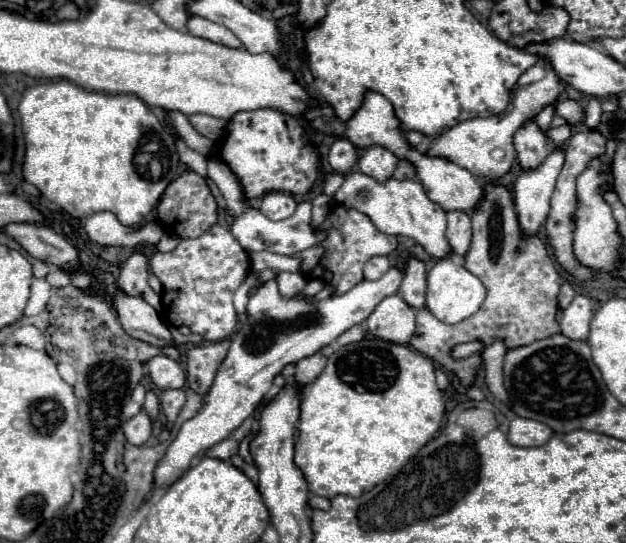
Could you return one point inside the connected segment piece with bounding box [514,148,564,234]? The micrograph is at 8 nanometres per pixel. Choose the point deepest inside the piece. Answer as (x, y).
(532, 191)

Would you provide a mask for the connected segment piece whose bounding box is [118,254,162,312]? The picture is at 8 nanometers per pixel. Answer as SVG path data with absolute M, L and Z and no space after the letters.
M132 254L122 264L122 272L118 276L118 288L126 294L142 296L154 310L162 310L160 296L148 286L148 258L146 254Z

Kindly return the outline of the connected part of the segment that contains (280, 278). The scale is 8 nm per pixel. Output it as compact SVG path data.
M278 272L274 280L278 284L280 294L286 298L294 298L306 286L306 278L300 272Z

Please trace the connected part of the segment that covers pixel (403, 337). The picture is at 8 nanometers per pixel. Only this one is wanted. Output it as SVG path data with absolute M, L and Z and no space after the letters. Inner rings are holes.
M394 294L394 296L384 298L376 306L376 310L366 320L366 326L374 336L382 340L390 340L396 344L408 344L416 328L414 318L416 318L416 310L410 308L400 298L400 294Z

